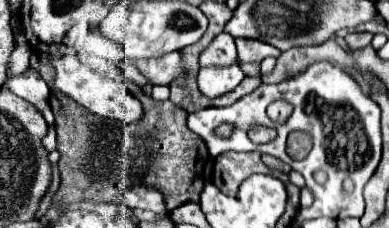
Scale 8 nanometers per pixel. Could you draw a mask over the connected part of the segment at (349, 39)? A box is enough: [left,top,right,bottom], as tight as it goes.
[345,32,373,50]

